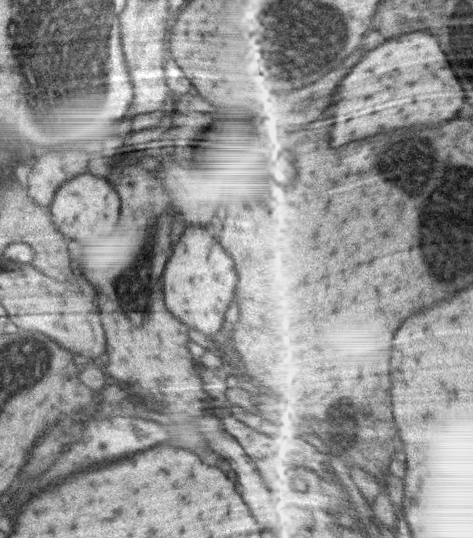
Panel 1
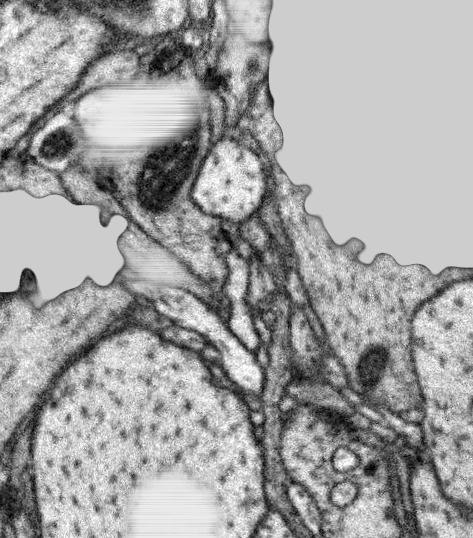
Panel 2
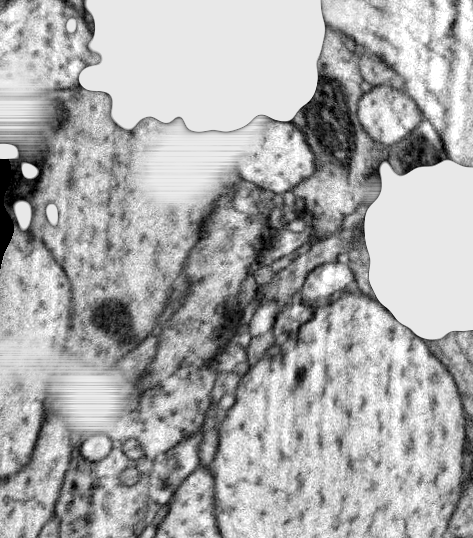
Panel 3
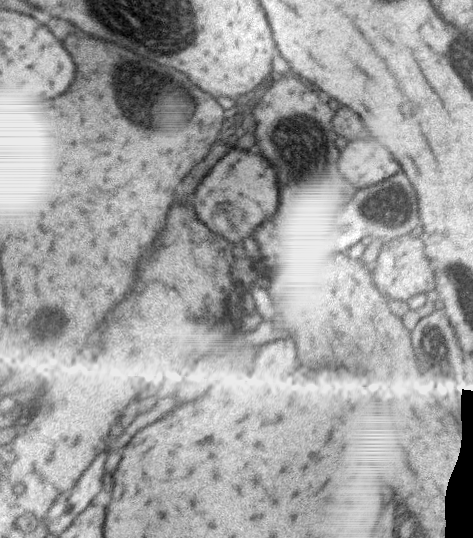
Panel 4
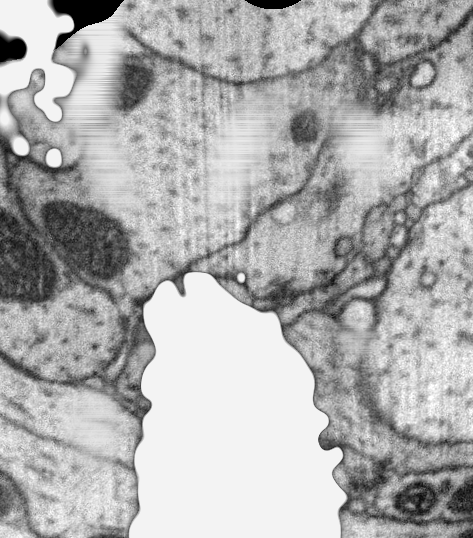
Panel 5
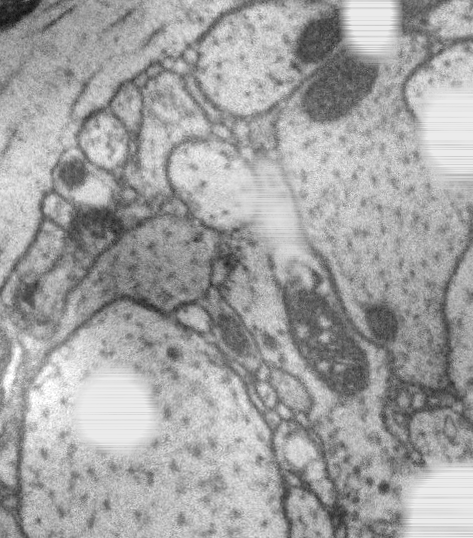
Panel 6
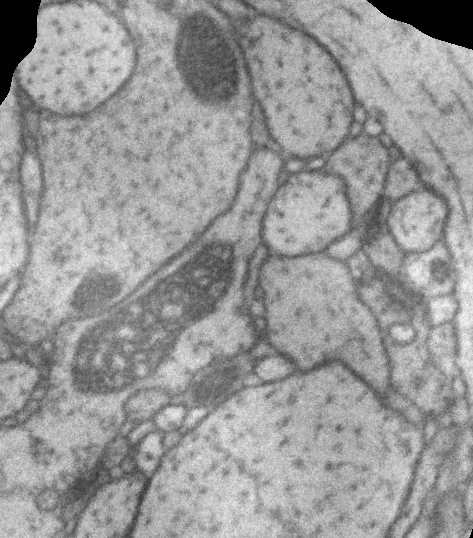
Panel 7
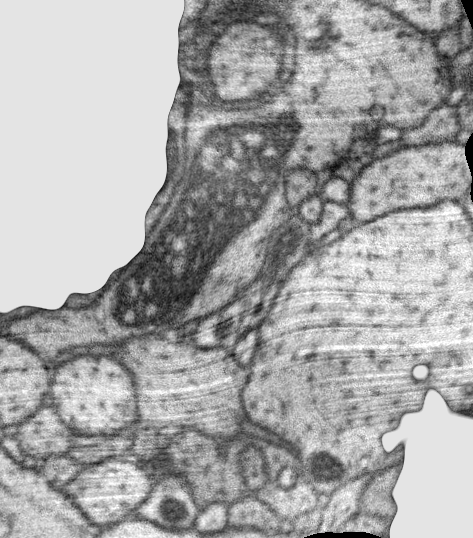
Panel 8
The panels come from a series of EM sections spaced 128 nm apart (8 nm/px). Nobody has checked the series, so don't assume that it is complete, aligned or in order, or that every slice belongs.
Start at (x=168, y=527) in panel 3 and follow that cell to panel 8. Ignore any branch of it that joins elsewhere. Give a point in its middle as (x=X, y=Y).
(x=422, y=175)

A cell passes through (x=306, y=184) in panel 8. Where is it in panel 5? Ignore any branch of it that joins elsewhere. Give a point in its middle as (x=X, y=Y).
(x=375, y=233)

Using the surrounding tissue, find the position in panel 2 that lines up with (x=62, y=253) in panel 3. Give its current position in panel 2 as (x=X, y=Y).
(x=424, y=291)

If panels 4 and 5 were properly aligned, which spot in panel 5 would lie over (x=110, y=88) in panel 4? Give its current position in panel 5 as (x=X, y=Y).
(x=85, y=205)

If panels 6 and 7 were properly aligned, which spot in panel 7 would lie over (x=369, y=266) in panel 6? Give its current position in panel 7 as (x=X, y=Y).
(x=122, y=254)

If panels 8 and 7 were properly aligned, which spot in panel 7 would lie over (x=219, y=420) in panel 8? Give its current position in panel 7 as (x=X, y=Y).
(x=345, y=323)

